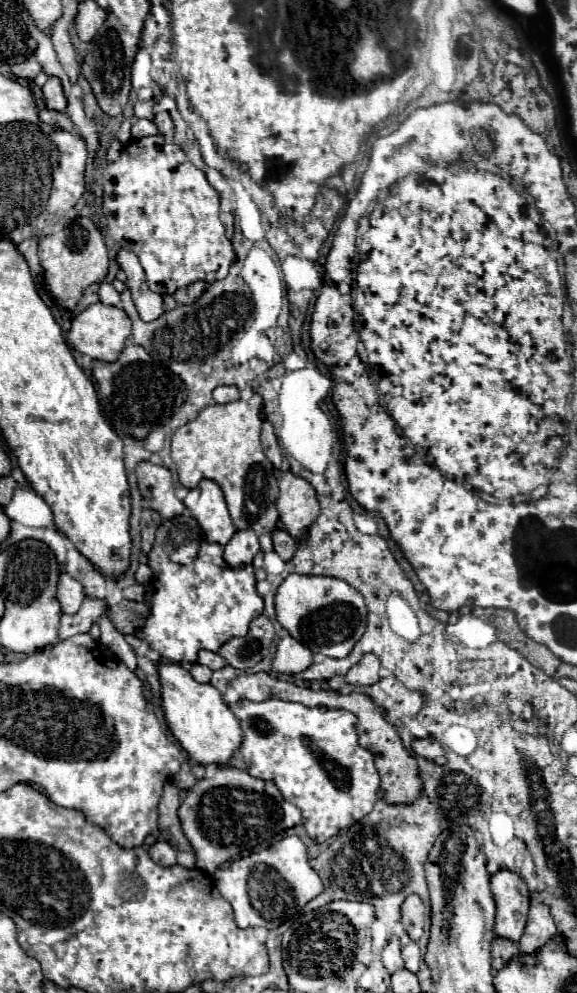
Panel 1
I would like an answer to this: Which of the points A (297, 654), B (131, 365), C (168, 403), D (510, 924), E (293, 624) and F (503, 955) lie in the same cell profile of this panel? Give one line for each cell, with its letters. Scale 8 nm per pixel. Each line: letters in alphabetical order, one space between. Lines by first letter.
A
B C
D
E
F

